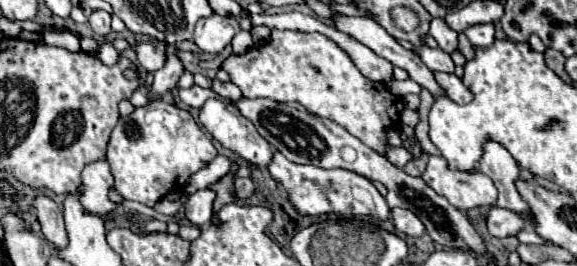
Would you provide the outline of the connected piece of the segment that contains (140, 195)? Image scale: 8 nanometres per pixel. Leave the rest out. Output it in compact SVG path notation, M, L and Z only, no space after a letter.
M153 99L149 105L135 109L129 117L119 119L107 147L115 189L125 199L149 207L161 201L169 191L185 187L189 177L207 167L215 157L217 151L209 135L195 123L191 113L163 99Z

